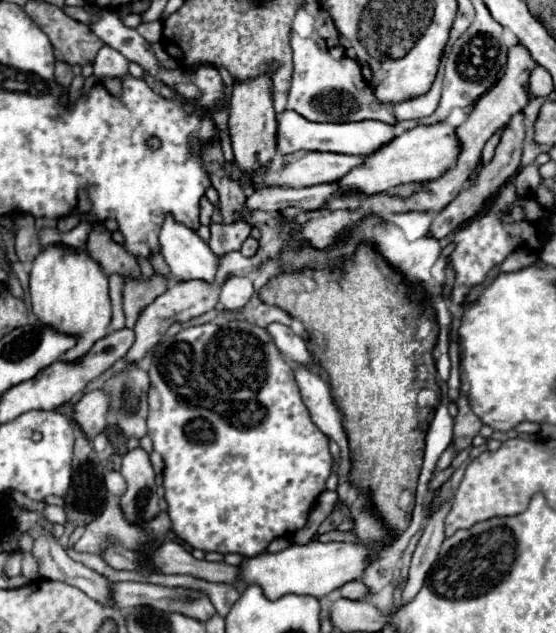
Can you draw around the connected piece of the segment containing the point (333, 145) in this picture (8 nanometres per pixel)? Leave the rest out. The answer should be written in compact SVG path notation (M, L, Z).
M285 110L277 118L277 150L281 154L293 154L297 150L315 150L315 152L341 152L341 154L357 154L357 156L369 156L389 144L395 138L395 126L377 122L377 120L365 120L365 122L345 122L345 124L317 124L303 120L297 112Z

